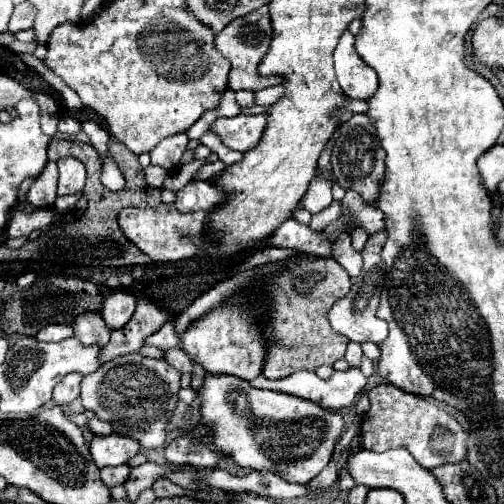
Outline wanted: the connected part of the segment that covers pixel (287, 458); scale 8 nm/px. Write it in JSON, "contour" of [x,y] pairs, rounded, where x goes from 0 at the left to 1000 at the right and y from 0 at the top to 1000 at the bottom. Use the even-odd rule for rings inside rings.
{"contour":[[[407,738],[399,786],[399,829],[423,853],[423,873],[482,929],[538,933],[569,956],[609,960],[657,913],[665,877],[685,845],[673,817],[641,813],[625,798],[577,782],[510,774],[490,754],[458,742]]]}

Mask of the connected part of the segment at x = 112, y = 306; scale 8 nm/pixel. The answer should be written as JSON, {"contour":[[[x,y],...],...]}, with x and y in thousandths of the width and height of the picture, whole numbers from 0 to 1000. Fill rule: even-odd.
{"contour":[[[220,575],[220,583],[204,595],[204,635],[212,635],[216,651],[236,651],[256,639],[256,631],[268,619],[272,591],[260,579],[248,575]]]}

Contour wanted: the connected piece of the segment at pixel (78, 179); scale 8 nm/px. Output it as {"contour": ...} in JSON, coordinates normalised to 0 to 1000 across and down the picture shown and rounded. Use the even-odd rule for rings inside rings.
{"contour":[[[121,313],[117,321],[117,389],[149,385],[169,369],[169,329],[153,313]]]}

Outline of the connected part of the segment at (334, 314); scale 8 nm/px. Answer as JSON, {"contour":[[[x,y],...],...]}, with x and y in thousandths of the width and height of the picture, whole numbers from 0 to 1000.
{"contour":[[[744,460],[732,468],[720,504],[720,536],[716,544],[704,552],[704,563],[696,567],[696,583],[688,583],[688,591],[677,591],[653,623],[653,639],[661,647],[665,659],[688,667],[696,679],[720,683],[720,679],[744,679],[756,683],[768,671],[768,639],[752,635],[744,627],[744,615],[752,607],[752,587],[756,587],[756,567],[764,560],[764,528],[756,516],[756,492],[764,484],[764,460]]]}

